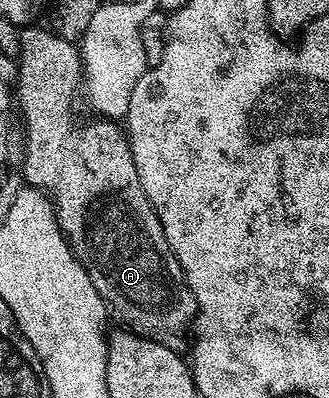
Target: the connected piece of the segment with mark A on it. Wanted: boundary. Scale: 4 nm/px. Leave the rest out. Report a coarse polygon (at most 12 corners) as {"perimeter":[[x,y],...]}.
{"perimeter":[[21,31],[25,185],[125,329],[185,351],[198,305],[82,55]]}

